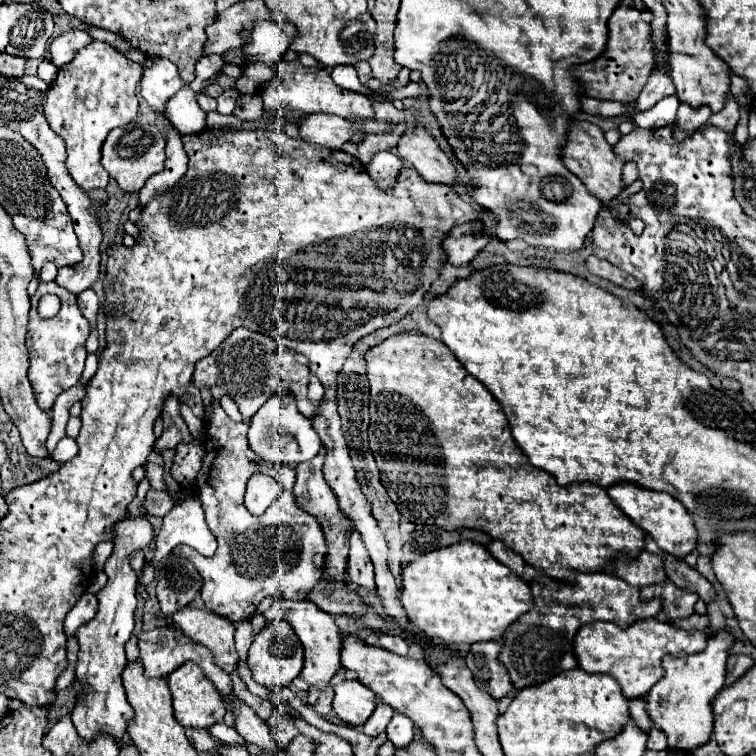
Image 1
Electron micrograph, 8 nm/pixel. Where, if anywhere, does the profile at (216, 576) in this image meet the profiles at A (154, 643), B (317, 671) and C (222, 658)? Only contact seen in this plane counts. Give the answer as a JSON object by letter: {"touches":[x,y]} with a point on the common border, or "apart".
{"A":"apart","B":{"touches":[290,598]},"C":{"touches":[220,615]}}

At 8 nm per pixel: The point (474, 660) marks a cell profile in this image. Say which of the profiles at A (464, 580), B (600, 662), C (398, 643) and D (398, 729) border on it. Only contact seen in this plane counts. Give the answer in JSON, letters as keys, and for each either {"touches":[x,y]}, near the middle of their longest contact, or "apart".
{"A":{"touches":[484,640]},"B":"apart","C":"apart","D":"apart"}

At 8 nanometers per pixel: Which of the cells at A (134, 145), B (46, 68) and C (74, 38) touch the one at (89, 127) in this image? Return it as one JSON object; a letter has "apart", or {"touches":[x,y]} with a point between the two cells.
{"A":{"touches":[103,143]},"B":{"touches":[55,77]},"C":{"touches":[75,54]}}

